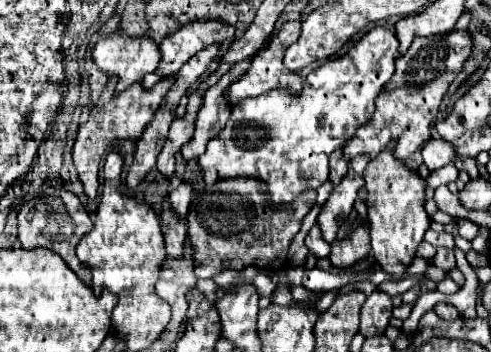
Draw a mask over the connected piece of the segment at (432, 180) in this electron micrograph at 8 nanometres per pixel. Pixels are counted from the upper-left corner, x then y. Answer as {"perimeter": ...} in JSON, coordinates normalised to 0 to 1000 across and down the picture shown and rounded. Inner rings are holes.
{"perimeter":[[[912,463],[904,469],[900,480],[888,480],[884,491],[876,491],[872,503],[872,531],[892,531],[892,526],[908,526],[916,514],[929,514],[933,509],[933,480],[925,463]]]}

